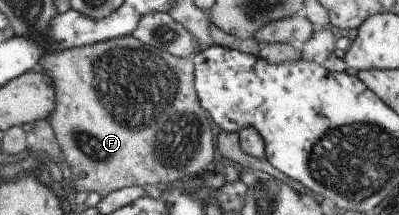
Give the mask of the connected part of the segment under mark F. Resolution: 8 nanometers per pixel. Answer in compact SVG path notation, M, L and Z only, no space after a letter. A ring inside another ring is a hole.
M122 35L122 37L112 37L108 41L98 41L94 45L83 48L50 52L41 59L38 68L44 70L55 81L57 109L49 117L49 122L53 125L59 146L72 171L72 178L78 179L78 183L74 182L75 186L78 185L80 193L96 192L104 197L122 187L131 185L140 185L141 187L158 185L158 183L168 185L167 183L176 181L176 178L186 177L186 175L196 176L200 171L212 168L220 161L216 140L218 130L209 111L201 104L201 99L198 97L195 88L195 65L192 58L182 58L166 50L146 45L133 35Z

